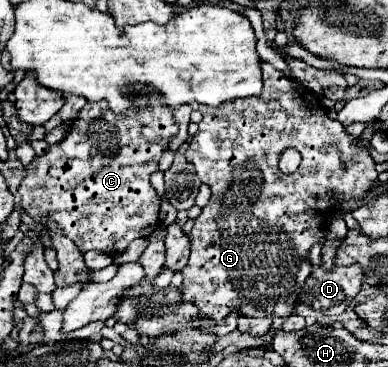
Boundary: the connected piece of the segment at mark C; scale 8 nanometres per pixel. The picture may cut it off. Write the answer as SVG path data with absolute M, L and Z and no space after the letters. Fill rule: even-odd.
M152 95L150 103L150 109L128 109L122 115L112 113L106 103L86 103L66 139L52 145L42 157L36 157L26 167L26 177L20 183L22 209L38 223L46 217L56 221L62 233L76 243L80 253L90 249L102 253L120 253L134 239L154 233L158 229L160 197L150 185L150 175L158 171L162 151L178 133L178 125L160 95Z

